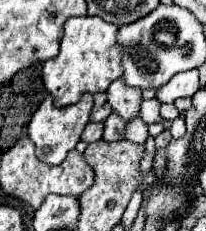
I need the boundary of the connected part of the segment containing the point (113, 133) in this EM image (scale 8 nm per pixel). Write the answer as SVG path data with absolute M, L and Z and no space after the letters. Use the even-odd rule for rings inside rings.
M111 113L107 117L107 121L105 121L103 139L105 141L121 141L121 139L125 139L125 121L119 119L115 113Z

